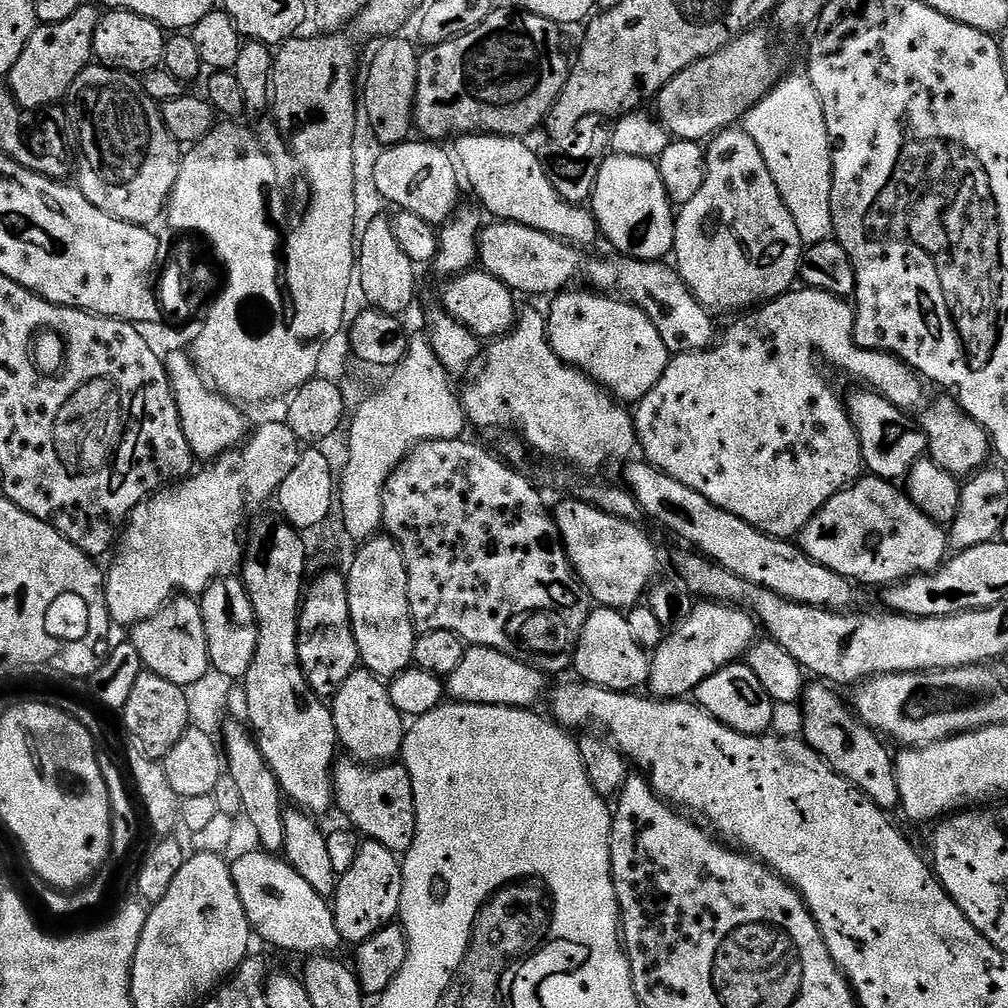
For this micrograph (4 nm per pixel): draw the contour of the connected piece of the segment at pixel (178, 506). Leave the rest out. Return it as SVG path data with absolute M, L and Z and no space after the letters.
M286 422L264 424L254 432L243 441L239 450L226 452L201 467L204 468L201 472L193 471L183 480L153 492L128 515L111 557L112 565L106 568L104 577L104 601L108 603L108 615L113 625L139 624L160 611L177 594L199 597L214 580L235 573L241 567L245 549L242 543L244 508L256 512L271 496L273 499L279 493L286 474L298 466L302 451L302 441Z

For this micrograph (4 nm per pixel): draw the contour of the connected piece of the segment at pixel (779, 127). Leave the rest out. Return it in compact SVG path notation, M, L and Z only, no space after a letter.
M785 75L744 115L742 127L746 134L750 134L750 138L754 138L758 150L762 150L762 158L766 158L766 170L770 170L770 178L774 178L774 186L778 186L778 194L782 194L782 202L786 202L786 210L790 210L794 226L798 226L798 234L805 246L833 239L834 218L830 214L832 139L826 130L822 102L818 102L818 90L814 90L808 75Z

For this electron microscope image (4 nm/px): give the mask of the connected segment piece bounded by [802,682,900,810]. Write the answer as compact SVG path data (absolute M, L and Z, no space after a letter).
M812 682L805 687L802 697L804 710L804 735L803 739L818 753L826 763L840 776L847 778L851 784L858 786L864 795L885 810L895 809L900 802L898 794L898 782L896 781L896 766L893 753L888 753L889 745L873 729L863 723L855 711L839 696L835 687L824 682Z

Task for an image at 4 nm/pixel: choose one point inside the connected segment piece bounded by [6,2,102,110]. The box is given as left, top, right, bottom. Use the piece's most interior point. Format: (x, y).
(55, 55)

